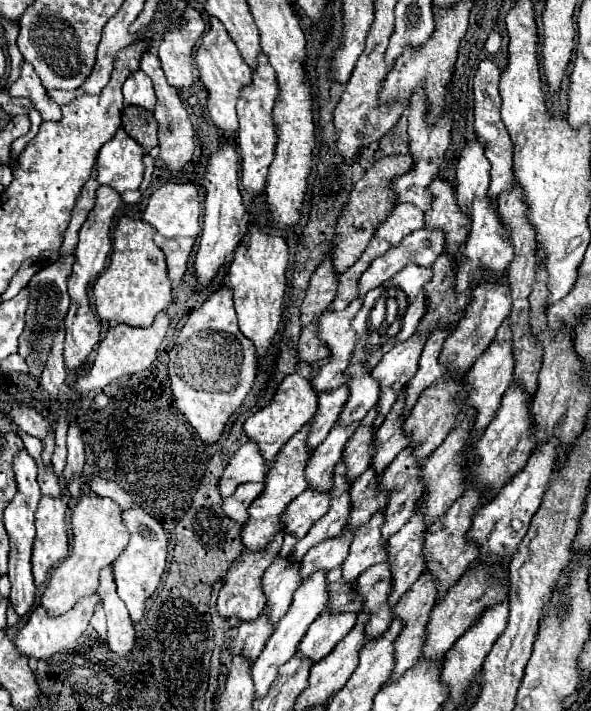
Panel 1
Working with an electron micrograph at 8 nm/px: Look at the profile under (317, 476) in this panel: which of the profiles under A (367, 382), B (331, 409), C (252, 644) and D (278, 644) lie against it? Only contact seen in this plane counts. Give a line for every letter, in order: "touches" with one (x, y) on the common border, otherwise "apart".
A: touches (349, 423)
B: touches (325, 437)
C: apart
D: apart

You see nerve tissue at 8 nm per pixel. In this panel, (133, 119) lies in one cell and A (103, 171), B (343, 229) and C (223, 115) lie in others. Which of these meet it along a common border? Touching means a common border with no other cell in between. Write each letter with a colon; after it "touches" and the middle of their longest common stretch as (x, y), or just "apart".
A: touches (133, 139)
B: apart
C: apart

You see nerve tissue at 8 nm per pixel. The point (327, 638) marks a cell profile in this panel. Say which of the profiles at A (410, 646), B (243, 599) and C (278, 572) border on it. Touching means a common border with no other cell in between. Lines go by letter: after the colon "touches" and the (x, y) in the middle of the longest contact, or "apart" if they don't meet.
A: apart
B: apart
C: apart

